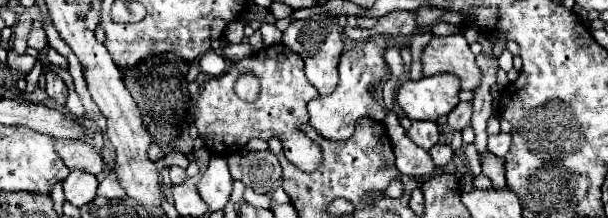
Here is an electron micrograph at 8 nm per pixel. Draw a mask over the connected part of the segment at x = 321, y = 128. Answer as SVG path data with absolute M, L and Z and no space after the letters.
M377 35L377 37L371 37L369 41L363 41L359 43L353 51L347 51L343 53L341 61L339 61L339 87L335 89L335 93L331 93L329 97L319 97L319 99L313 99L309 101L309 123L311 127L325 139L331 139L331 141L345 141L347 137L353 135L355 131L355 121L359 117L371 117L375 121L383 121L385 118L386 109L371 95L369 89L381 79L383 71L387 69L387 63L385 63L385 49L387 49L387 43L391 43L393 39L391 37L383 37L383 35Z

